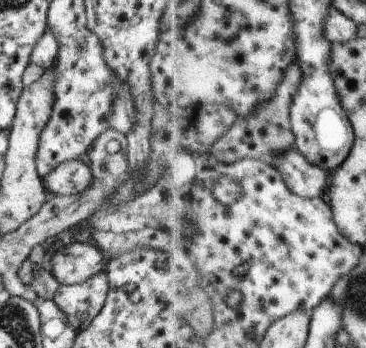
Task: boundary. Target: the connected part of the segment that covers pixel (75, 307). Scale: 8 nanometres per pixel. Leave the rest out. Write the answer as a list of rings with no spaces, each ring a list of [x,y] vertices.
[[[105,271],[90,277],[86,283],[59,285],[52,300],[76,330],[85,330],[104,307],[110,281]]]

